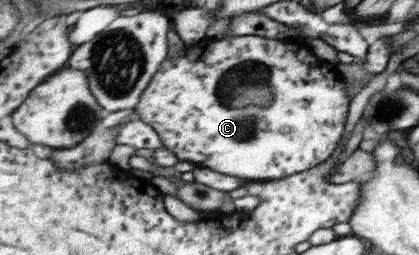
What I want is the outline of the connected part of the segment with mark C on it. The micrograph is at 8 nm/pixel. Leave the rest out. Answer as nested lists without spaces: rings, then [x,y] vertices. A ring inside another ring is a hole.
[[[237,36],[237,38],[219,40],[219,42],[205,42],[205,46],[185,46],[179,56],[168,56],[162,62],[161,70],[153,76],[153,80],[140,96],[137,111],[140,119],[151,125],[160,134],[164,147],[174,152],[179,160],[185,160],[195,166],[207,167],[221,174],[270,183],[272,180],[279,180],[312,169],[329,157],[335,156],[340,145],[339,140],[345,130],[347,116],[349,116],[350,99],[344,76],[338,72],[335,64],[321,60],[310,49],[305,50],[305,46],[299,48],[295,44],[285,44],[285,42],[273,40],[273,38]]]

